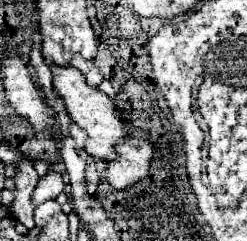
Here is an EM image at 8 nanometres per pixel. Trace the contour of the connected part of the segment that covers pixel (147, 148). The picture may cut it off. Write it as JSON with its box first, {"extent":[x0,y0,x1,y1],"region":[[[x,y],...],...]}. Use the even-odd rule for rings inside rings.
{"extent":[106,136,156,190],"region":[[[130,136],[118,146],[118,160],[108,162],[106,180],[114,190],[126,190],[150,174],[156,144],[142,136]]]}

